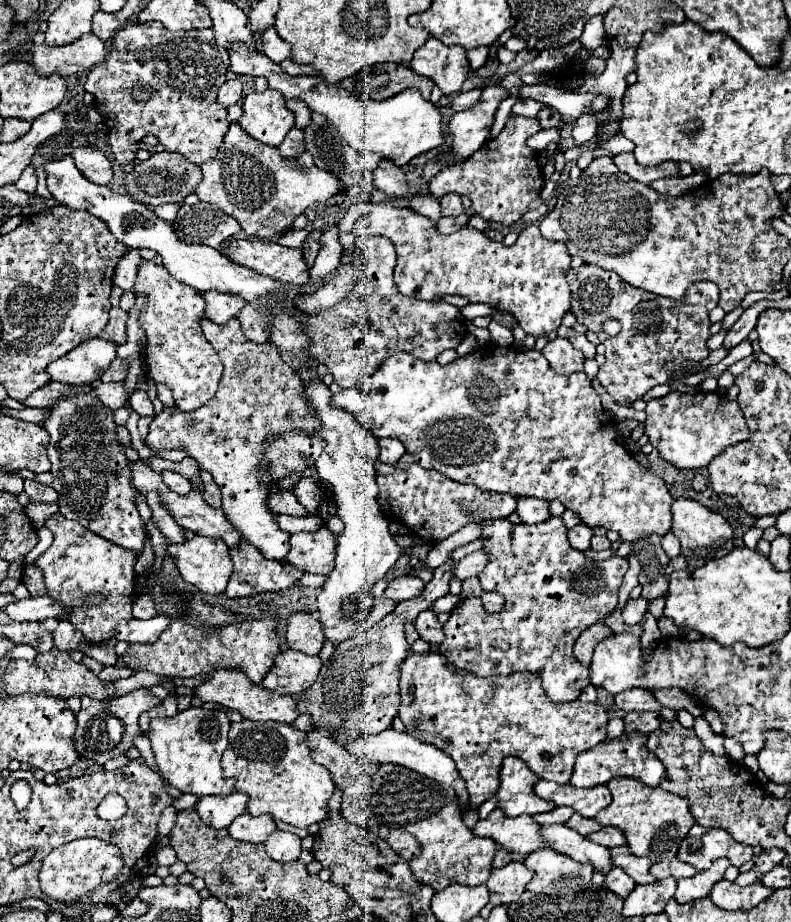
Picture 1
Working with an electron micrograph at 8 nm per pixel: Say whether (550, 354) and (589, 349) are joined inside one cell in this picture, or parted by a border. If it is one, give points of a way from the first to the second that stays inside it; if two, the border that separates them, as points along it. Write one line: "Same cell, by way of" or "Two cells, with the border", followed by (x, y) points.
Two cells, with the border (558, 336), (569, 338), (570, 342), (572, 342), (572, 344), (578, 350), (581, 350), (584, 353), (585, 358)

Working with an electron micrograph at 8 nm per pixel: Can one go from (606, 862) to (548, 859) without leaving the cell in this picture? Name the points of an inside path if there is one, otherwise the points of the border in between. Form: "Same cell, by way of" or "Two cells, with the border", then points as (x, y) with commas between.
Two cells, with the border (545, 847), (566, 855), (576, 862), (582, 864), (590, 863), (595, 870)

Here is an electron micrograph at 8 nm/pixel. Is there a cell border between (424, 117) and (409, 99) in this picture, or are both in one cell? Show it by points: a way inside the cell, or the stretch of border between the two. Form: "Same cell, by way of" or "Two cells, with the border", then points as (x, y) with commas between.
Same cell, by way of (420, 107)

